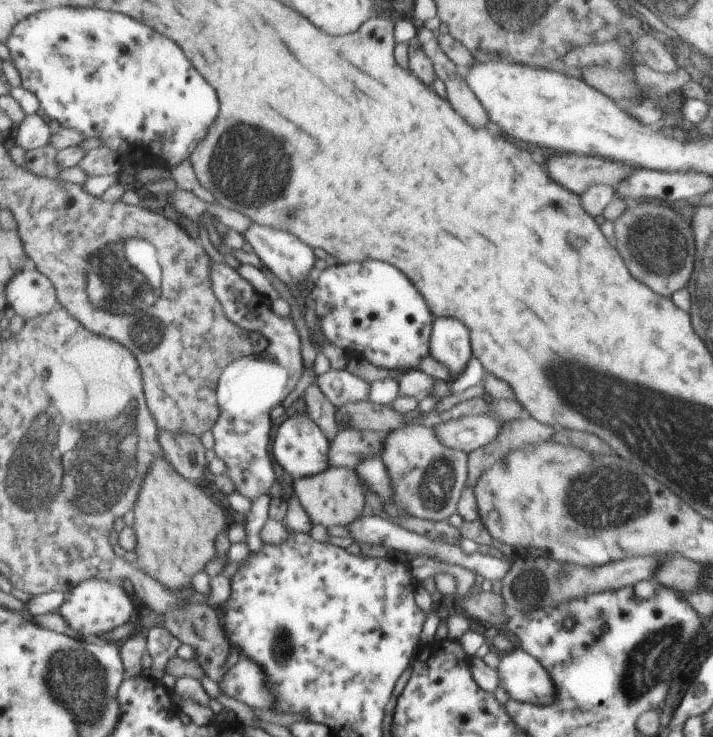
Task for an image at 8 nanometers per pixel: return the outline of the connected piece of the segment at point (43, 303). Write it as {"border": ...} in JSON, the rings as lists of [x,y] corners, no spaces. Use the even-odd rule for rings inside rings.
{"border":[[[24,266],[5,290],[7,302],[22,318],[37,318],[59,304],[58,289],[36,266]]]}

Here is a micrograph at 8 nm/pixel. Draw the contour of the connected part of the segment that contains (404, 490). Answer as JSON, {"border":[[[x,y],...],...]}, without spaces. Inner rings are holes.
{"border":[[[409,424],[384,436],[381,457],[395,490],[395,502],[407,514],[433,522],[455,516],[461,492],[468,487],[466,452],[443,446],[433,427]]]}

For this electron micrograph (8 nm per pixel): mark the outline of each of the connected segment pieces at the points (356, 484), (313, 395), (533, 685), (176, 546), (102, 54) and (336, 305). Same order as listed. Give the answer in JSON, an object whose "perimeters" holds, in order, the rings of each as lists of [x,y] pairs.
{"perimeters":[[[[331,467],[325,472],[295,481],[296,497],[315,525],[348,527],[367,516],[366,500],[357,472],[347,467]]],[[[317,381],[308,385],[303,391],[303,397],[308,417],[314,420],[332,441],[341,430],[336,419],[338,408],[325,396]]],[[[513,648],[509,652],[499,655],[496,672],[499,678],[499,688],[507,692],[509,699],[531,705],[548,705],[555,702],[555,688],[553,688],[553,682],[551,682],[547,670],[526,652]]],[[[165,455],[161,460],[157,460],[155,468],[147,476],[147,480],[143,484],[143,494],[136,501],[130,516],[129,521],[137,535],[136,564],[145,574],[152,576],[163,586],[176,592],[181,588],[191,587],[193,576],[205,570],[205,566],[217,556],[215,542],[227,526],[227,516],[225,516],[223,508],[205,494],[205,490],[199,486],[199,482],[189,480],[179,474]]],[[[53,8],[53,10],[46,10],[39,12],[38,15],[31,15],[29,18],[22,20],[13,28],[13,34],[9,36],[9,40],[4,42],[9,52],[9,58],[15,69],[17,70],[21,79],[21,85],[29,92],[37,95],[41,108],[49,117],[54,125],[62,125],[67,128],[75,128],[82,132],[85,138],[99,138],[102,143],[101,146],[111,148],[113,146],[121,146],[127,150],[127,142],[135,144],[141,142],[145,146],[153,146],[157,140],[165,138],[171,142],[173,148],[177,148],[177,134],[179,134],[179,164],[183,160],[191,157],[195,152],[195,148],[201,144],[201,140],[209,134],[211,124],[215,124],[215,120],[219,118],[221,112],[221,100],[217,90],[207,82],[207,78],[193,66],[193,62],[185,56],[185,52],[181,50],[181,46],[177,46],[173,40],[169,40],[167,36],[159,34],[157,30],[145,26],[143,22],[137,22],[131,16],[125,14],[117,14],[117,12],[107,12],[107,10],[99,10],[99,8]]],[[[330,262],[329,266],[320,273],[316,274],[313,286],[311,287],[310,296],[315,299],[316,311],[318,312],[319,318],[321,318],[321,331],[327,340],[335,346],[338,346],[347,352],[355,352],[357,356],[361,356],[363,360],[372,362],[373,366],[377,368],[383,368],[383,370],[401,370],[402,373],[409,370],[416,370],[417,364],[427,356],[427,348],[430,344],[430,335],[433,331],[431,322],[433,322],[434,316],[431,316],[430,309],[427,308],[421,294],[415,290],[415,286],[397,270],[393,268],[391,264],[385,264],[385,262],[365,262],[365,264],[336,264]]]]}

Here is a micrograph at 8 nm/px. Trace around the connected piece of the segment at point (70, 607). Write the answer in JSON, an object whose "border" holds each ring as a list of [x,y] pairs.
{"border":[[[94,578],[79,584],[73,592],[70,592],[58,613],[62,614],[63,618],[67,620],[67,624],[79,634],[87,636],[87,634],[101,634],[103,632],[103,636],[105,636],[105,634],[127,624],[133,618],[135,604],[129,598],[129,594],[123,590],[123,586],[109,582],[109,580]]]}

